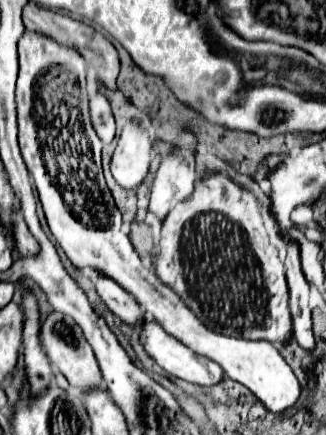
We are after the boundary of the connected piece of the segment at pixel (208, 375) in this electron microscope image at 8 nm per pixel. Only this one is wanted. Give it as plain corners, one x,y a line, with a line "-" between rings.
28,31
20,39
18,57
18,143
28,173
34,177
48,227
68,259
80,269
88,267
112,277
130,295
134,295
144,313
154,319
144,319
138,327
144,351
166,373
196,385
218,383
226,373
230,379
256,393
256,397
268,407
268,411
280,413
292,407
300,397
300,385
278,349
270,341
248,341
210,331
170,287
160,283
150,267
142,265
128,235
120,231
122,215
114,205
104,175
100,179
102,141
98,139
90,123
88,99
84,93
84,59
76,53
76,49
64,49
58,43
52,43
52,39

